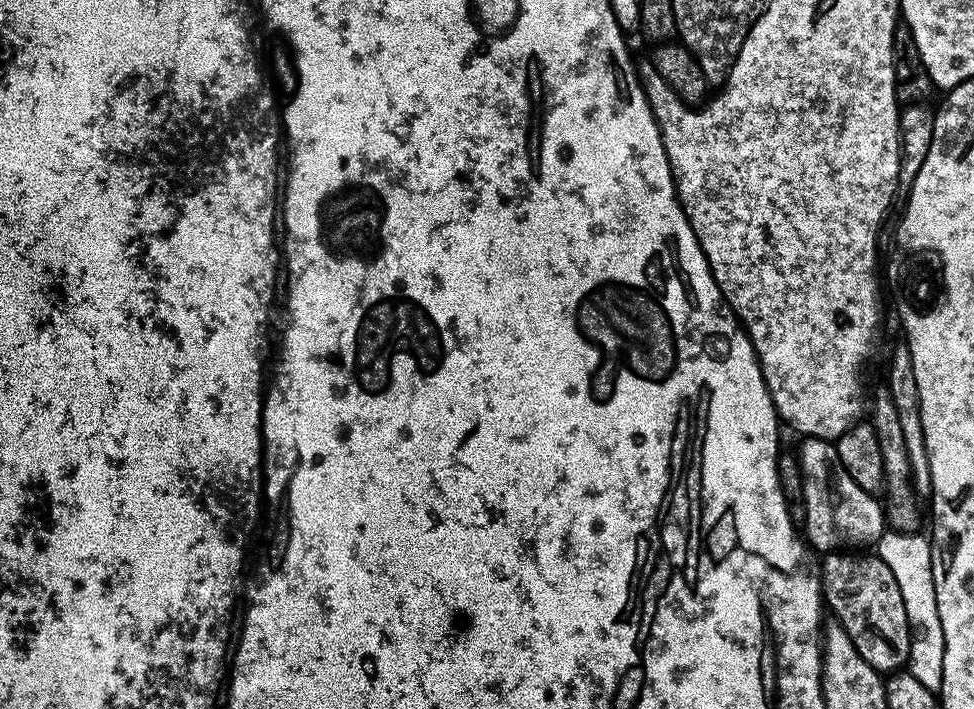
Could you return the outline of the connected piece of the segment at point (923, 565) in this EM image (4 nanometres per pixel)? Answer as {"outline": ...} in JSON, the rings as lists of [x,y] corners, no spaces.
{"outline":[[[885,531],[874,545],[875,555],[890,566],[894,578],[898,581],[898,590],[902,590],[902,602],[906,602],[906,618],[910,622],[910,654],[907,671],[912,673],[922,686],[931,692],[939,693],[942,686],[942,658],[944,657],[944,635],[942,622],[938,618],[938,602],[932,577],[932,546],[927,535],[911,532]]]}

